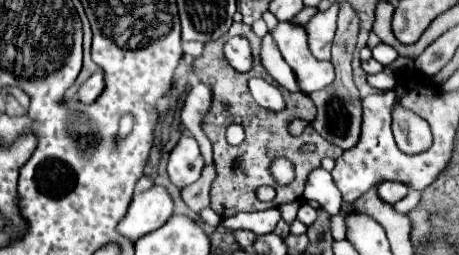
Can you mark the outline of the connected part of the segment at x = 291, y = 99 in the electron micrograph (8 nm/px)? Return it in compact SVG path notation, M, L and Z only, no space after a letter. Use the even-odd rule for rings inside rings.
M232 23L230 31L226 35L222 35L220 39L212 41L212 43L206 43L204 45L204 53L200 57L196 57L194 63L192 63L192 69L194 69L194 75L198 77L198 81L204 83L204 85L210 85L210 91L212 91L212 105L210 105L208 113L204 115L204 119L202 119L202 129L204 129L204 133L208 135L208 139L212 143L214 165L216 165L216 179L212 181L212 189L210 189L210 199L212 199L210 207L220 217L232 217L232 215L236 215L240 211L264 211L268 207L278 207L280 203L298 201L302 197L302 193L304 193L304 183L308 179L308 173L312 169L316 169L324 157L336 159L340 155L340 151L342 151L336 145L324 141L312 127L306 127L302 131L302 135L298 135L298 137L290 135L288 125L294 119L312 121L312 117L316 115L316 107L314 107L314 103L312 103L312 99L308 95L282 91L284 99L286 99L286 107L282 111L264 109L264 107L260 107L252 99L246 83L248 83L250 77L260 77L262 65L258 61L258 49L260 49L260 37L254 35L250 25L246 25L246 23ZM234 35L250 37L254 63L252 63L252 69L246 71L246 73L234 71L234 67L228 65L228 61L224 57L224 51L222 51L226 41L232 39ZM234 123L240 125L246 131L246 139L238 147L230 147L228 141L226 141L226 129L230 125L234 125ZM304 143L314 143L316 149L310 155L302 155L300 153L300 145L304 145ZM274 157L288 157L294 163L296 179L294 179L292 185L278 187L272 181L268 167L270 167L270 161ZM236 163L238 163L238 167L236 167ZM260 185L274 185L276 187L276 197L274 197L272 203L260 203L256 199L256 189Z

